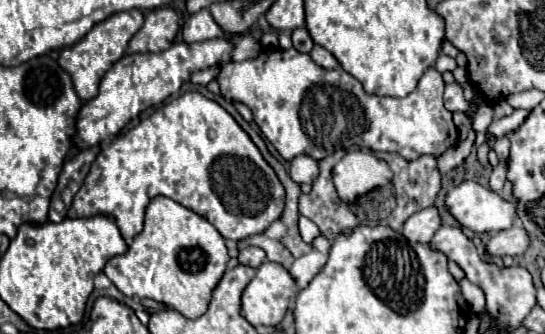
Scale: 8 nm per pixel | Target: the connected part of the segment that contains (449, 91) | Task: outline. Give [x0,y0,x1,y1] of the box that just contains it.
[444,84,468,112]

